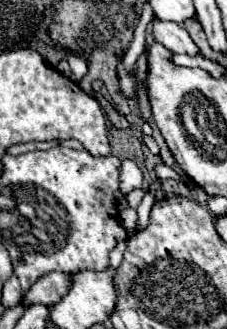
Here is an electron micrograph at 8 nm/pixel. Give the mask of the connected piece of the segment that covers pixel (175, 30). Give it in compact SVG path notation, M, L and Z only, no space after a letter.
M155 19L153 35L155 35L157 43L167 47L171 53L187 53L187 55L199 55L201 53L199 47L189 37L189 33L177 23L167 23L167 21Z

